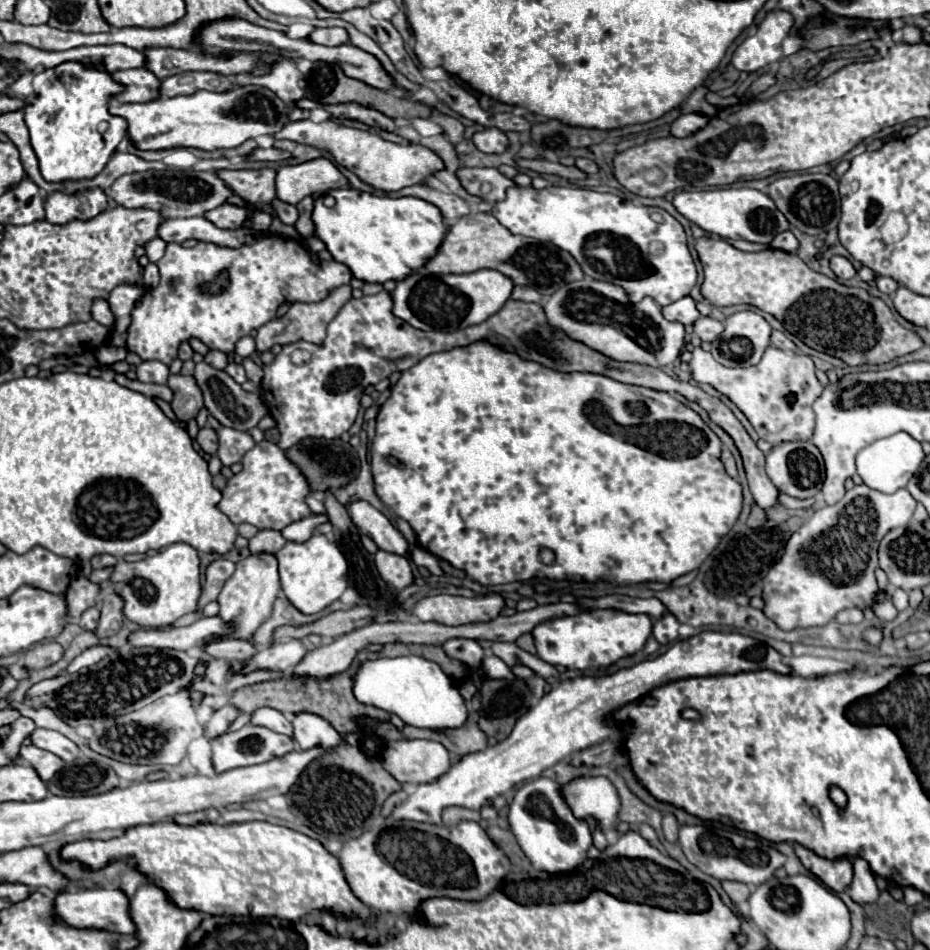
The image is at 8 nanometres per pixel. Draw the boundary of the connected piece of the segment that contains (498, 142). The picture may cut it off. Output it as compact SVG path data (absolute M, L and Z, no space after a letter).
M485 128L481 132L475 132L471 142L481 150L481 152L487 152L487 154L499 154L499 152L505 152L507 146L509 146L509 140L505 136L505 132L501 132L499 128Z

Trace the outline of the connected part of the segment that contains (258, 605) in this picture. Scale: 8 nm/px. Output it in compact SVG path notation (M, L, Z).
M251 554L243 560L239 560L235 564L235 572L233 576L223 584L223 590L217 598L219 602L219 618L231 626L235 626L235 632L227 634L227 636L209 636L207 640L203 640L197 648L201 652L201 662L197 664L195 674L201 676L205 674L205 662L209 662L209 656L203 652L203 648L211 642L219 642L225 638L235 638L235 640L251 640L253 634L257 632L257 628L269 620L271 612L273 612L273 604L277 600L279 594L279 572L277 572L277 560L273 554Z

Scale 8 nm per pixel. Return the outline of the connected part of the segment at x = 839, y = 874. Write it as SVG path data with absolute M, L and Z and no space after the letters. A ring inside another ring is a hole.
M795 844L795 854L799 856L801 864L811 874L815 874L829 890L839 894L849 886L849 882L853 878L853 868L851 868L851 862L847 858L827 860L827 858L821 858L815 852L803 848L801 844Z

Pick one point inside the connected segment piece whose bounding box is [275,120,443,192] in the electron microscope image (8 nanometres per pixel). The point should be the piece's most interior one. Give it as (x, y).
(386, 166)

